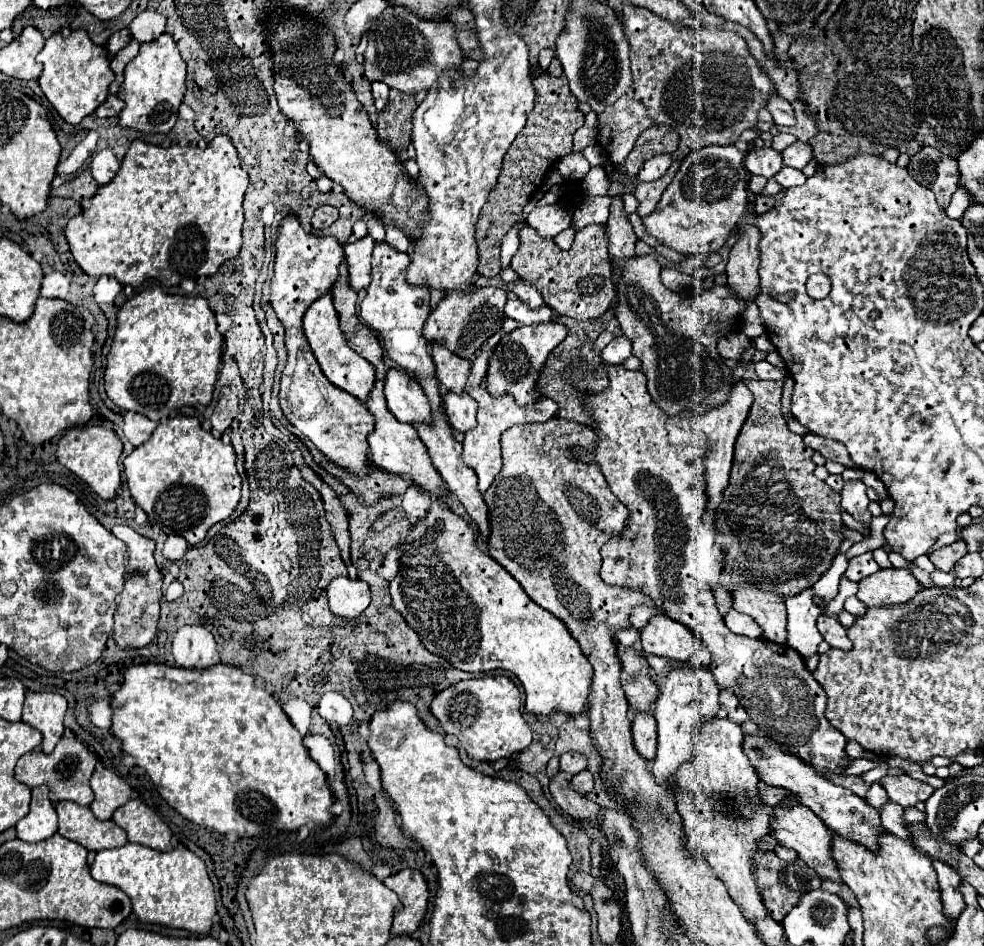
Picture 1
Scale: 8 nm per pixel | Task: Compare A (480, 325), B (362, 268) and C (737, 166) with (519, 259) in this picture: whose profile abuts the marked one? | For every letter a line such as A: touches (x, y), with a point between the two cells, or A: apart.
A: apart
B: apart
C: apart

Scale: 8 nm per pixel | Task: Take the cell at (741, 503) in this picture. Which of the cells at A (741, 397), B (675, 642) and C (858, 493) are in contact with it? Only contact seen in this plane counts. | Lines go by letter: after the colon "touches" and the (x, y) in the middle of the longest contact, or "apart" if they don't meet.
A: touches (734, 446)
B: apart
C: touches (840, 503)

